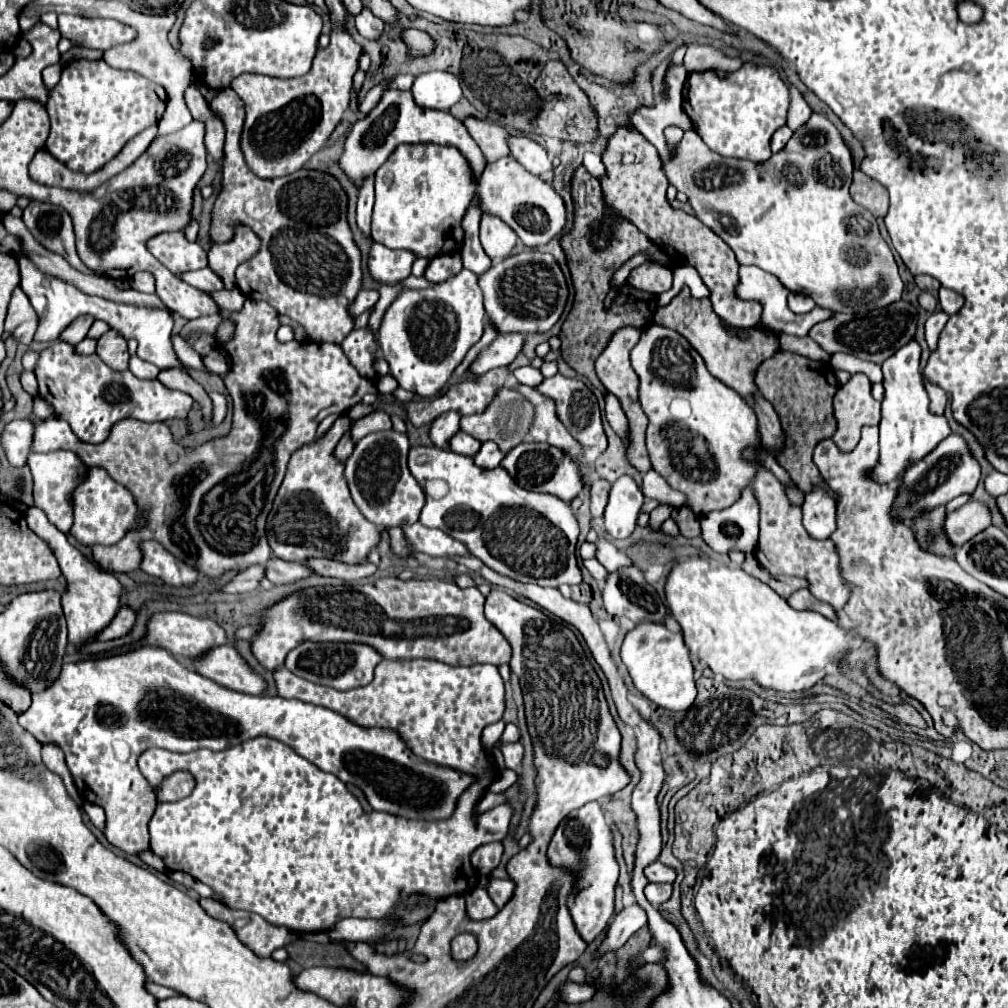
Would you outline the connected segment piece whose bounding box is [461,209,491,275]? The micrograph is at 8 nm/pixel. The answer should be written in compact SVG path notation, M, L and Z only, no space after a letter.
M469 209L469 213L465 215L465 245L461 251L463 267L477 275L485 273L485 269L491 267L491 259L485 255L479 243L479 221L481 213L477 213L477 209Z

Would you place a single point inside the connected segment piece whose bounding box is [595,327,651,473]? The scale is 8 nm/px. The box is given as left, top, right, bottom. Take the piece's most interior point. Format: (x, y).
(613, 368)

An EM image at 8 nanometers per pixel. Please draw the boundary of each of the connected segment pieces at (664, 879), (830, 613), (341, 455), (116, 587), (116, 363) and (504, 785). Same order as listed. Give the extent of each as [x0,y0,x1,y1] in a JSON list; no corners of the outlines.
[[645,861,677,883],[787,589,837,621],[335,431,353,463],[25,507,123,645],[95,331,129,371],[489,773,517,793]]

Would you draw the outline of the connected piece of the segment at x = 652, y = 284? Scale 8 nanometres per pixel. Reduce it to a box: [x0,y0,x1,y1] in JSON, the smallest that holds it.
[627,263,673,295]

